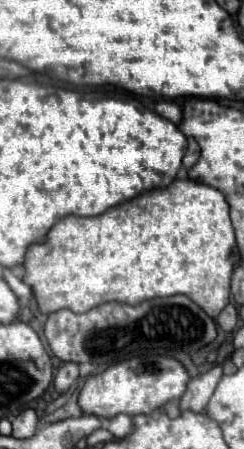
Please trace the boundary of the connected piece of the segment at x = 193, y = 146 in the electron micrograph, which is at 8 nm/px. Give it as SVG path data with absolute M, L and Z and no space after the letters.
M189 138L189 146L187 146L187 152L183 156L183 168L189 170L197 160L199 160L199 144L193 138Z

